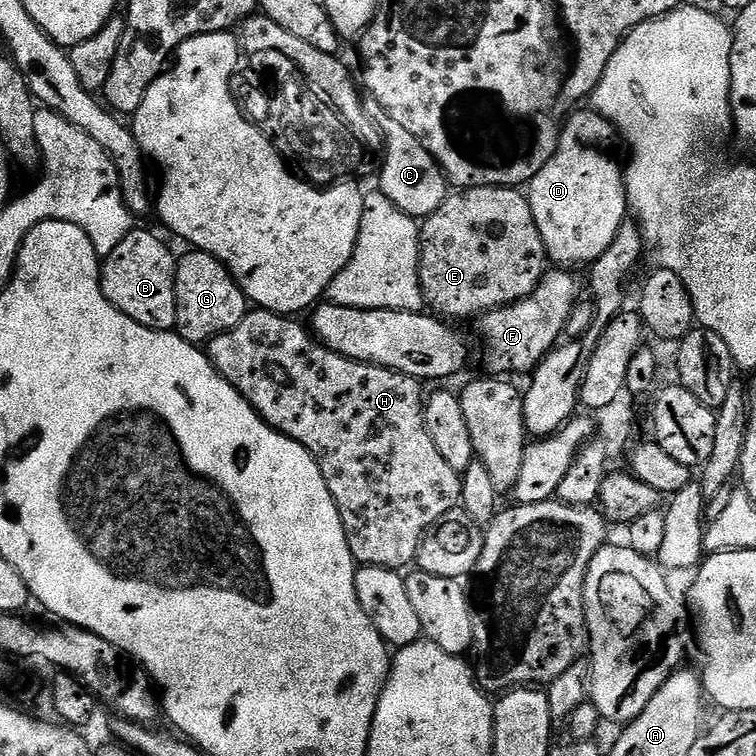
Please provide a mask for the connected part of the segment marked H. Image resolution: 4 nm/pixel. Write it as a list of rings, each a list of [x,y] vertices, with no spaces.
[[[263,310],[249,311],[248,315],[242,318],[242,322],[238,322],[238,326],[234,326],[234,330],[224,332],[221,336],[216,336],[210,341],[206,348],[206,355],[211,360],[213,366],[220,371],[220,375],[225,380],[229,380],[246,397],[253,410],[271,428],[277,428],[281,434],[288,436],[294,442],[298,442],[316,459],[316,465],[322,470],[322,478],[327,484],[327,489],[330,490],[330,494],[338,506],[343,530],[346,531],[347,545],[350,546],[351,554],[355,558],[357,565],[404,570],[412,566],[407,566],[407,564],[414,563],[416,555],[420,552],[420,564],[418,564],[418,568],[419,571],[426,574],[445,576],[446,578],[455,580],[457,578],[464,578],[464,575],[467,577],[469,574],[475,573],[478,558],[482,558],[485,529],[476,523],[464,507],[457,506],[461,503],[462,476],[461,473],[453,470],[442,459],[442,454],[438,454],[438,446],[434,446],[434,442],[426,430],[424,413],[422,411],[422,392],[420,396],[421,381],[415,380],[413,376],[407,376],[401,372],[384,368],[380,364],[363,364],[357,360],[346,358],[337,352],[332,352],[324,344],[321,344],[305,325],[304,329],[302,325],[295,324],[294,321],[295,319],[281,316],[275,312],[265,312]]]

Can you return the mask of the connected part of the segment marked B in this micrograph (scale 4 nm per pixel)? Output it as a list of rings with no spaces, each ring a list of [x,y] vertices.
[[[133,227],[118,247],[103,257],[100,266],[100,289],[108,301],[122,314],[134,318],[147,328],[170,332],[176,326],[176,262],[177,257],[152,232]]]

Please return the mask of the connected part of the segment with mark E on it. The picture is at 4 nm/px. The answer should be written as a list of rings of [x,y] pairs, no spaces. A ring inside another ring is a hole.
[[[466,188],[453,191],[420,224],[420,285],[427,307],[441,317],[476,316],[505,308],[531,296],[549,267],[542,234],[534,222],[528,197],[515,188]]]

